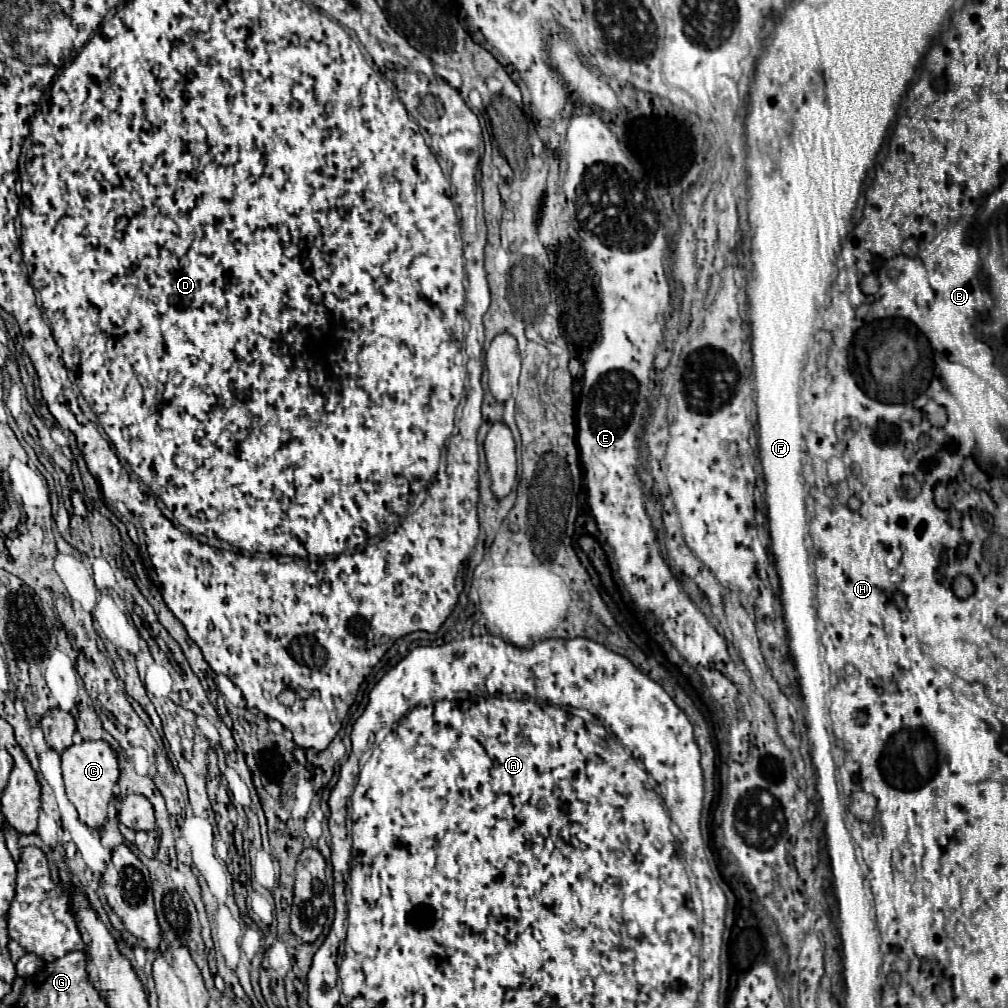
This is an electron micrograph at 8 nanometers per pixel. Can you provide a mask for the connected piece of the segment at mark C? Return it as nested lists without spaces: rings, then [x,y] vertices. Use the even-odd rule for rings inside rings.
[[[85,740],[73,744],[63,754],[63,780],[67,788],[67,798],[77,808],[79,818],[91,826],[99,828],[107,820],[107,806],[113,800],[113,786],[119,780],[119,760],[117,752],[105,740]]]

